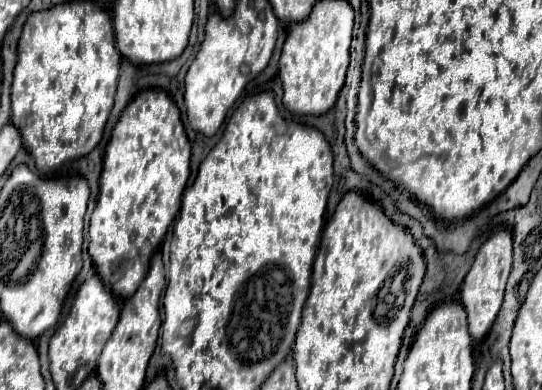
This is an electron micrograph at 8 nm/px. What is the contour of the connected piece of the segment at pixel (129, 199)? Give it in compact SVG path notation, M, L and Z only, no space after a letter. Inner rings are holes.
M146 89L140 95L136 95L124 109L106 147L104 169L100 177L100 195L90 223L88 253L94 261L96 273L100 275L102 283L106 283L106 287L116 297L128 299L142 283L150 267L150 257L160 247L168 227L172 225L178 213L182 191L190 177L190 155L190 141L180 121L180 111L176 103L170 99L170 95L162 89Z

